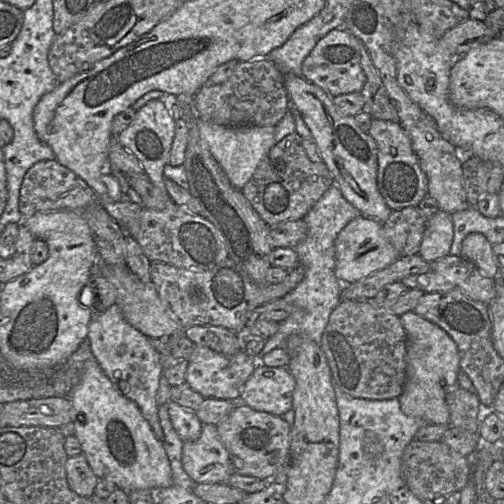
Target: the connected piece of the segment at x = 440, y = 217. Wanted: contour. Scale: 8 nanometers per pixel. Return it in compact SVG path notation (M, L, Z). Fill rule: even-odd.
M439 210L427 219L418 255L429 263L443 258L450 254L452 240L451 215Z

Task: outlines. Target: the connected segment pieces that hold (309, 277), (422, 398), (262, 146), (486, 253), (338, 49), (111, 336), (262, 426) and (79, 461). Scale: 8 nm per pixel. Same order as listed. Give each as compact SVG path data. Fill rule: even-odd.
M332 185L303 217L307 224L306 238L293 249L298 255L300 265L306 269L303 280L283 298L291 306L287 318L278 322L279 329L275 335L265 341L264 348L255 357L255 368L261 364L262 358L278 347L284 347L286 339L291 334L300 334L321 343L322 334L329 321L332 311L340 303L341 289L344 286L335 275L335 240L339 232L361 212L349 203L341 194L337 185Z
M408 311L400 316L406 332L406 380L399 396L401 411L410 417L422 418L431 424L450 426L446 392L458 385L459 355L455 342L435 323Z
M198 118L198 129L201 139L222 167L231 184L241 190L250 181L258 165L276 144L274 126L221 126Z
M478 232L468 234L462 241L461 256L473 263L485 276L498 279L492 245Z
M344 28L329 31L304 59L302 76L331 97L360 92L366 80L361 67L360 43L358 38Z
M113 304L110 308L93 314L87 341L93 357L110 381L123 395L138 405L156 438L163 442L164 433L159 421L157 404L157 392L163 368L159 353L151 344L150 338L131 326L124 319L120 306Z
M238 403L216 426L220 440L230 455L234 473L271 480L277 469L289 462L292 426L281 416L256 411L244 403Z
M84 454L68 457L66 478L71 490L83 497L93 498L99 478L94 474Z

